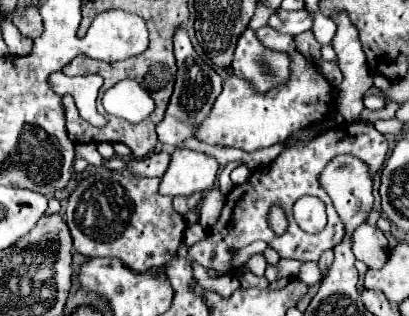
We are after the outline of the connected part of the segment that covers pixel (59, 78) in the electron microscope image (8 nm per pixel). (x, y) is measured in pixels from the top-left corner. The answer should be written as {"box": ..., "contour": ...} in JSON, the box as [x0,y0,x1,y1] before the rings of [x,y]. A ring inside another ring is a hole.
{"box":[50,72,106,126],"contour":[[[54,72],[50,78],[50,88],[58,94],[70,94],[73,97],[80,116],[94,124],[94,126],[104,126],[106,118],[102,114],[98,114],[96,110],[96,98],[98,98],[98,90],[102,86],[102,76],[89,74],[86,76],[70,77],[62,72]]]}

